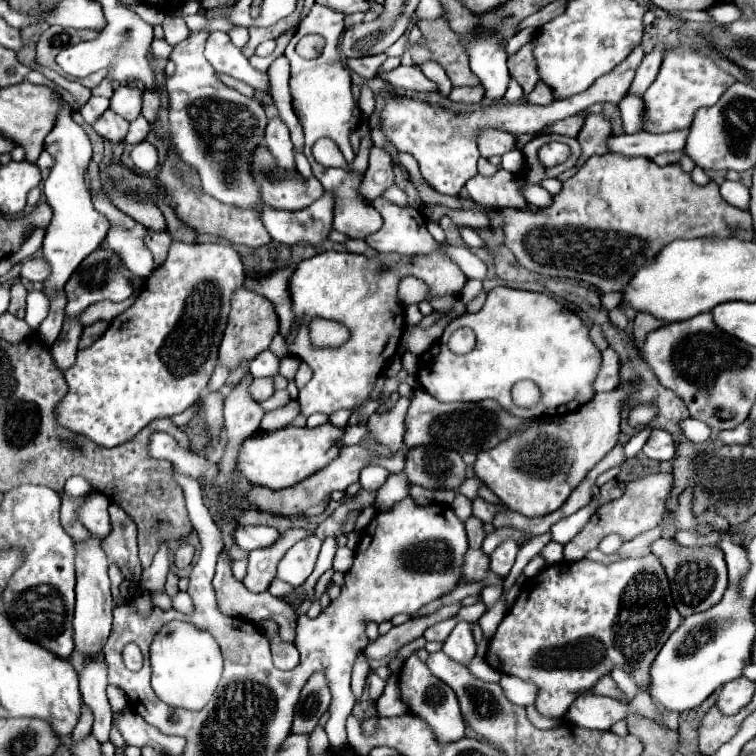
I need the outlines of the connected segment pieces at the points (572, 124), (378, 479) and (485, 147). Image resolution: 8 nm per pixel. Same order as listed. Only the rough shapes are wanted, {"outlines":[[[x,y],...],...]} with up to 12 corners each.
{"outlines":[[[570,116],[550,124],[540,134],[576,136],[584,116]],[[366,466],[360,472],[360,484],[366,490],[378,490],[388,470]],[[496,128],[478,132],[484,158],[502,156],[514,148],[514,134]]]}

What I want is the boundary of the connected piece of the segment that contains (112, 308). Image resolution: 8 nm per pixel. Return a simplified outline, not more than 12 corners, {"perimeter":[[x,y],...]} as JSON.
{"perimeter":[[136,294],[126,302],[100,300],[90,304],[80,316],[80,324],[88,326],[98,320],[110,322],[122,314]]}

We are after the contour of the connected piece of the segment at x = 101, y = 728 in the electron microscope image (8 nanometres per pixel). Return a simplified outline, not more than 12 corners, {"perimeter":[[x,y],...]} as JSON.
{"perimeter":[[90,658],[80,694],[94,716],[92,736],[104,744],[112,728],[106,660]]}

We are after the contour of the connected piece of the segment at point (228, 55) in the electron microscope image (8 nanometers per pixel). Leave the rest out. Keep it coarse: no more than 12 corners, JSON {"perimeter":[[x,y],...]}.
{"perimeter":[[210,32],[204,54],[216,72],[270,94],[252,68],[226,32]]}

